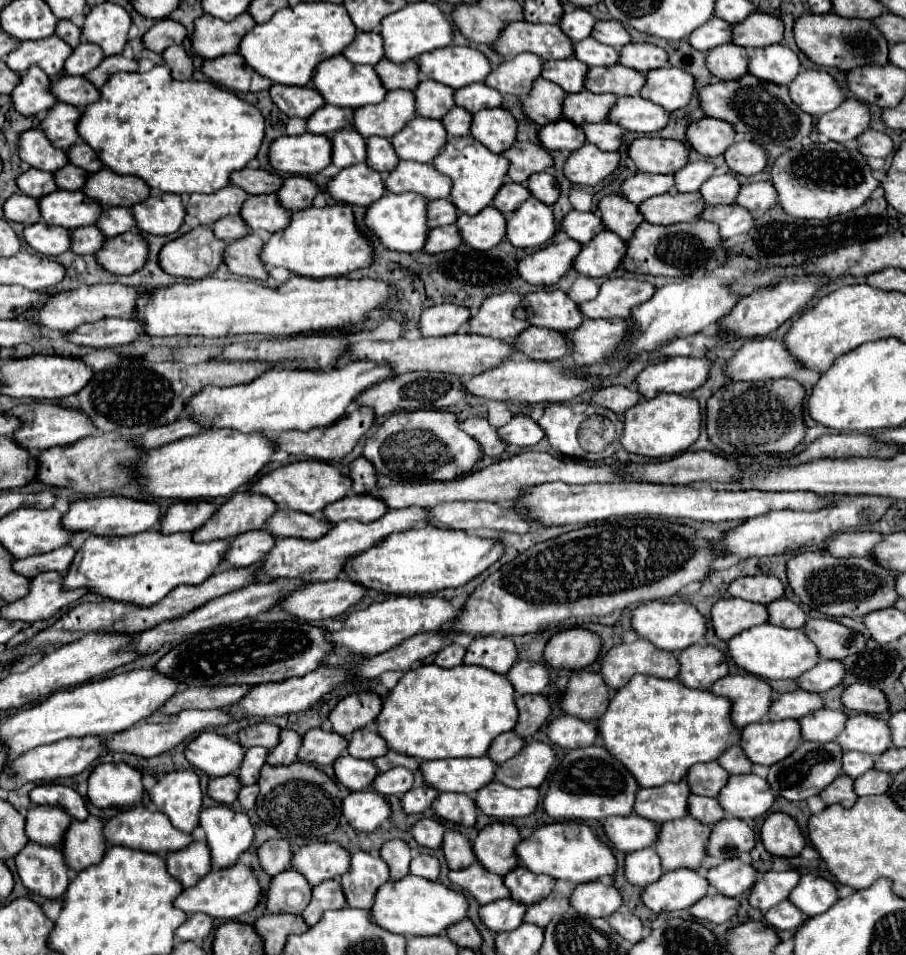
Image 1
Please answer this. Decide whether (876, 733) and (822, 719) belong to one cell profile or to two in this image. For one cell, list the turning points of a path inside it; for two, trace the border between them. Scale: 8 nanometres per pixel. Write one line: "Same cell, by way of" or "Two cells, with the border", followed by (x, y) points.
Two cells, with the border (836, 740), (837, 734), (840, 733), (840, 731), (842, 731), (843, 726), (846, 724), (848, 714)

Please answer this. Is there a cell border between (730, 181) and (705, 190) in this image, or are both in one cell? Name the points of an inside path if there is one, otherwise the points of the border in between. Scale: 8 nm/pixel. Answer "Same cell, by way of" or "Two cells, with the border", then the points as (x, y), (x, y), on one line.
Same cell, by way of (717, 184)

